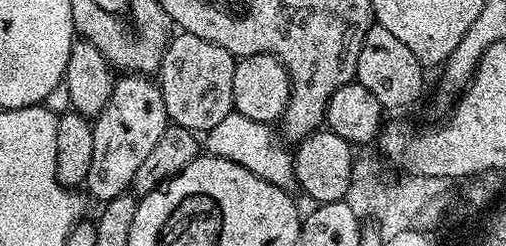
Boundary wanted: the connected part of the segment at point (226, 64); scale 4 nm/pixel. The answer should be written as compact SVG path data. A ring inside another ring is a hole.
M185 32L175 33L156 75L164 96L167 119L175 126L183 126L195 132L216 128L216 124L220 124L220 120L224 120L224 116L231 114L234 109L232 72L235 61L235 55L220 48L220 44L200 40L200 36Z

